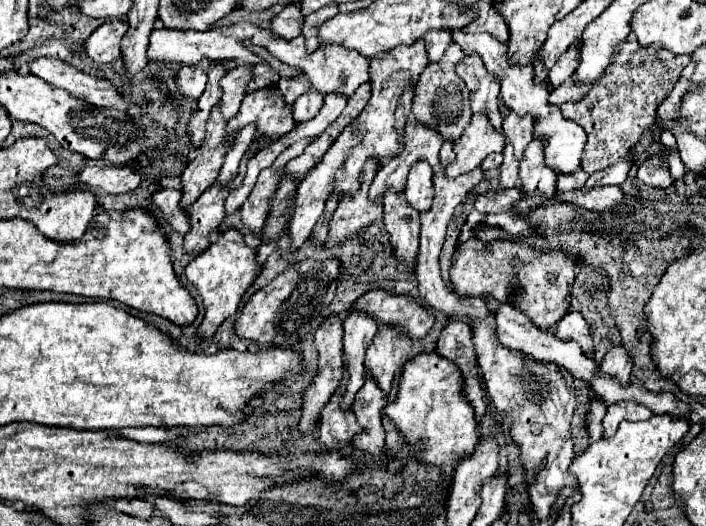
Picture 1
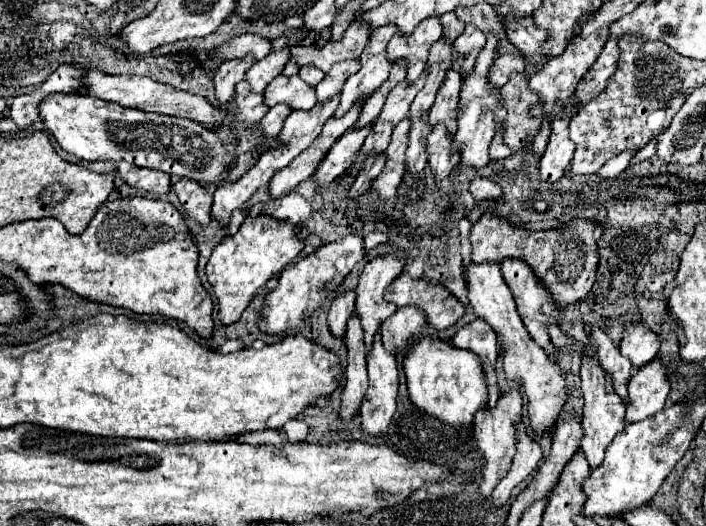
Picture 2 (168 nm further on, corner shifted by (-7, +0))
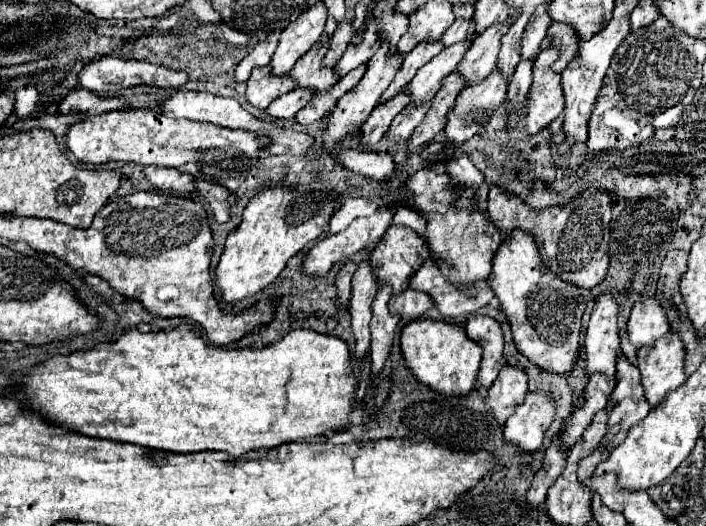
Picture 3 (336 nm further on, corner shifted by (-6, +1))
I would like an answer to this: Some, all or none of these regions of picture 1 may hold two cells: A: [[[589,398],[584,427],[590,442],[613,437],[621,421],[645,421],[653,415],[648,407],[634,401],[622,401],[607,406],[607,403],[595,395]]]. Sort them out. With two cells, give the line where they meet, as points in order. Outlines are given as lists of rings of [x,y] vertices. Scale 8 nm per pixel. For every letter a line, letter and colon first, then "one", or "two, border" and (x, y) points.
A: two, border (607, 406), (602, 419), (604, 437)

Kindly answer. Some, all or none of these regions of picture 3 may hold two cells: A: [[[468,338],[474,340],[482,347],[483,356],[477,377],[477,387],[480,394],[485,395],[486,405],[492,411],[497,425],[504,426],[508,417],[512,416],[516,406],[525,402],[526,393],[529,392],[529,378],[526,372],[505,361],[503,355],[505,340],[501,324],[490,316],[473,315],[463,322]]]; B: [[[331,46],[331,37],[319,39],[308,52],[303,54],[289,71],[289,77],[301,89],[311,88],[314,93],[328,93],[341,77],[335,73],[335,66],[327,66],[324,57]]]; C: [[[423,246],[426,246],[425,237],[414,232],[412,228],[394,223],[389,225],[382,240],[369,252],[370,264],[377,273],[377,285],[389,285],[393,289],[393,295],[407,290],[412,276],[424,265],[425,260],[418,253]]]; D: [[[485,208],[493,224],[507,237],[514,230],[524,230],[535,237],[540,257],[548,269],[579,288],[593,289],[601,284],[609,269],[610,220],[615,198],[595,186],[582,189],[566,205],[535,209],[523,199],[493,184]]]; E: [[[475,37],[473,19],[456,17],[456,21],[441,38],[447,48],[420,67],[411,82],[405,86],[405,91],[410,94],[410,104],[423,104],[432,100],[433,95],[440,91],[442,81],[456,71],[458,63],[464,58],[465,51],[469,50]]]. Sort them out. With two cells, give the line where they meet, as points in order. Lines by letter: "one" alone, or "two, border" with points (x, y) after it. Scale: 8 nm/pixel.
A: two, border (506, 362), (487, 389), (486, 395)
B: one
C: one
D: one
E: two, border (475, 36), (471, 35), (465, 40), (454, 42), (447, 47)

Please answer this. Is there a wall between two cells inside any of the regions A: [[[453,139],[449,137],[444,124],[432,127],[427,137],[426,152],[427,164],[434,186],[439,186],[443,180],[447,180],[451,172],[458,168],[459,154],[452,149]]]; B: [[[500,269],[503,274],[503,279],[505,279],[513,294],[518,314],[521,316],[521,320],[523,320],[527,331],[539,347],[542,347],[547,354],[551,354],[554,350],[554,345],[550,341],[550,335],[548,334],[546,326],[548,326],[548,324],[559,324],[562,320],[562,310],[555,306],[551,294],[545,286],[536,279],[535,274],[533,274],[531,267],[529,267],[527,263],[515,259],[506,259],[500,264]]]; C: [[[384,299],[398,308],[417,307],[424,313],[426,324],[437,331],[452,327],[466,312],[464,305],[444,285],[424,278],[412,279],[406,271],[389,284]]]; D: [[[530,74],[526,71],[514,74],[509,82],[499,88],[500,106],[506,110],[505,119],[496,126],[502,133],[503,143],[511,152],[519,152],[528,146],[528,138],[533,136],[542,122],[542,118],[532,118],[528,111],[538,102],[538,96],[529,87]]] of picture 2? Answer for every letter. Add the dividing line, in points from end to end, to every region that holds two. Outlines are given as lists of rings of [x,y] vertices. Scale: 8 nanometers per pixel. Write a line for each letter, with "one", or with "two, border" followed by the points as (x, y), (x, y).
A: one
B: one
C: one
D: one

